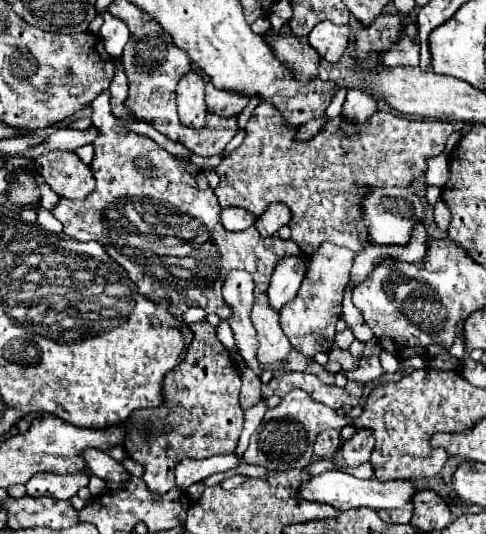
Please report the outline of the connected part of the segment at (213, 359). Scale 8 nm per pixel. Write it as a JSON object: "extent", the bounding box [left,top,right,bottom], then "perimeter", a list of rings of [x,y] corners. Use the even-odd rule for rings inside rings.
{"extent":[124,320,242,494],"perimeter":[[[204,320],[204,322],[190,324],[188,328],[194,332],[194,340],[192,340],[192,344],[190,344],[190,348],[188,348],[188,354],[186,354],[184,362],[182,362],[180,366],[176,366],[174,370],[170,370],[168,376],[164,378],[164,404],[158,406],[158,408],[150,408],[150,410],[136,410],[136,412],[128,418],[132,424],[128,426],[128,438],[124,438],[124,450],[126,450],[126,454],[128,454],[132,460],[136,460],[138,464],[144,466],[144,476],[142,476],[142,478],[144,478],[144,482],[148,484],[148,488],[150,488],[152,492],[156,492],[156,494],[164,494],[164,492],[168,492],[170,488],[174,488],[174,468],[176,468],[176,464],[178,464],[182,458],[208,458],[208,456],[216,456],[216,454],[234,452],[236,446],[238,446],[240,432],[242,432],[242,408],[240,408],[240,402],[238,402],[238,394],[240,394],[240,384],[242,384],[242,382],[240,382],[240,376],[238,376],[236,364],[232,362],[228,350],[226,350],[226,348],[222,346],[222,342],[218,340],[216,328],[214,328],[212,324],[208,324],[208,322]],[[144,426],[150,426],[152,432],[144,432]]]}

